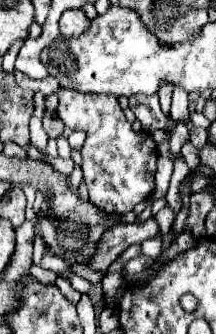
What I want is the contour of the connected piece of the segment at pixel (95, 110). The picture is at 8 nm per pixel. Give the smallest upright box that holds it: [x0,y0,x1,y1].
[56,89,156,215]

